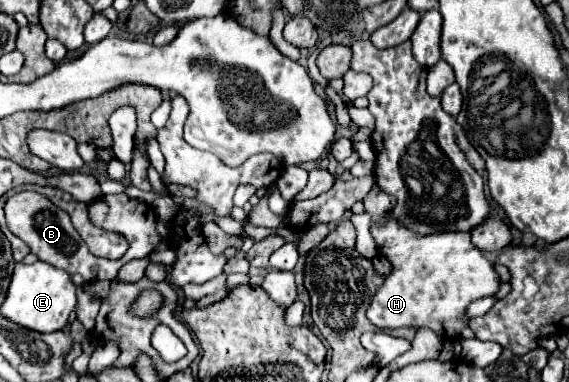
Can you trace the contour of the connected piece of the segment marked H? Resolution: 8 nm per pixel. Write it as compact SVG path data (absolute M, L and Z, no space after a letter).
M392 218L386 224L372 220L370 234L378 244L380 256L390 260L392 272L376 290L366 318L378 328L428 328L442 340L460 338L462 328L468 326L468 306L474 300L494 296L500 286L500 276L482 252L470 242L470 232L436 232L418 234L404 228L400 220Z

